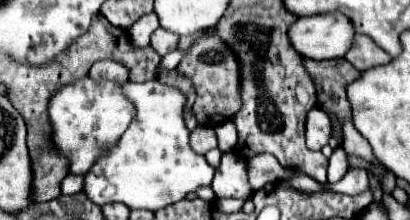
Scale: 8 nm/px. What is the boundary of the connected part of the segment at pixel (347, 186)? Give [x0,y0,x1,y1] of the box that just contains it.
[332,168,370,196]

